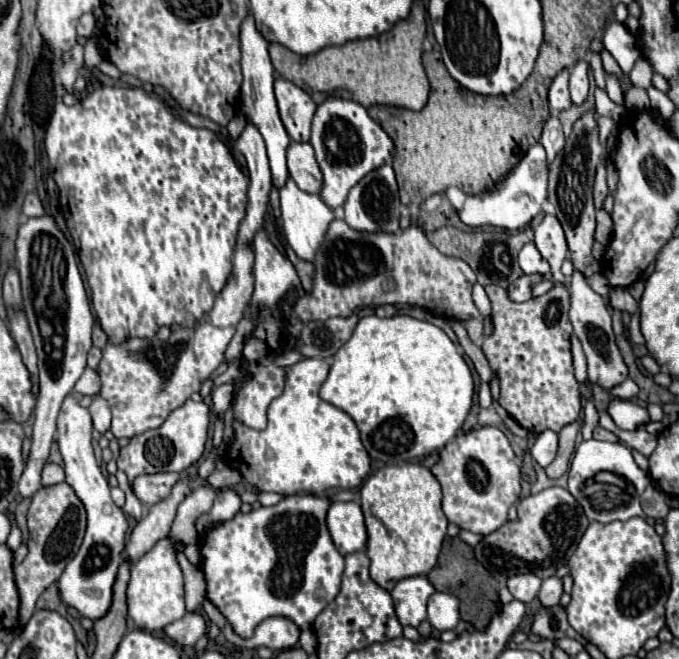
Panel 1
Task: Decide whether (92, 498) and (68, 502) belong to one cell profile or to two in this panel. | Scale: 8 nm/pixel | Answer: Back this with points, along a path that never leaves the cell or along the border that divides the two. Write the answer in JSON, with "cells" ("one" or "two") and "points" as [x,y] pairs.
{"cells":"two","points":[[57,581],[63,574],[65,567],[73,560],[77,551],[81,548],[87,528],[85,506],[81,499],[77,497],[73,487],[65,480]]}

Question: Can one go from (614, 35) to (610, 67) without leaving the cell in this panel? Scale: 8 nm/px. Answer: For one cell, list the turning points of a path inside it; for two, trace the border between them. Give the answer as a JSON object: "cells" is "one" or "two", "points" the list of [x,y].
{"cells":"two","points":[[604,48],[608,49],[611,52],[611,55],[613,55],[613,57],[617,60],[617,63],[619,64],[620,69],[622,70],[621,77]]}

